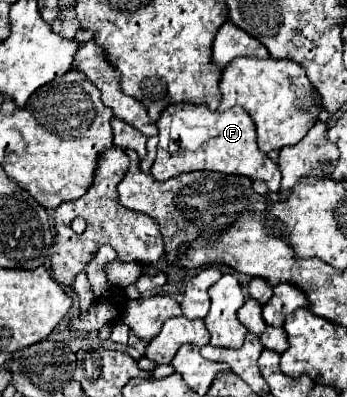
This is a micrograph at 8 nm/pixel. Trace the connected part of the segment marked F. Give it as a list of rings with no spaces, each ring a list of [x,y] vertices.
[[[175,103],[163,109],[157,119],[159,145],[157,159],[151,167],[155,181],[167,181],[189,171],[217,171],[229,175],[243,175],[265,181],[269,191],[277,193],[281,187],[279,167],[257,147],[255,123],[243,107],[231,107],[223,113],[211,111],[205,105]]]

